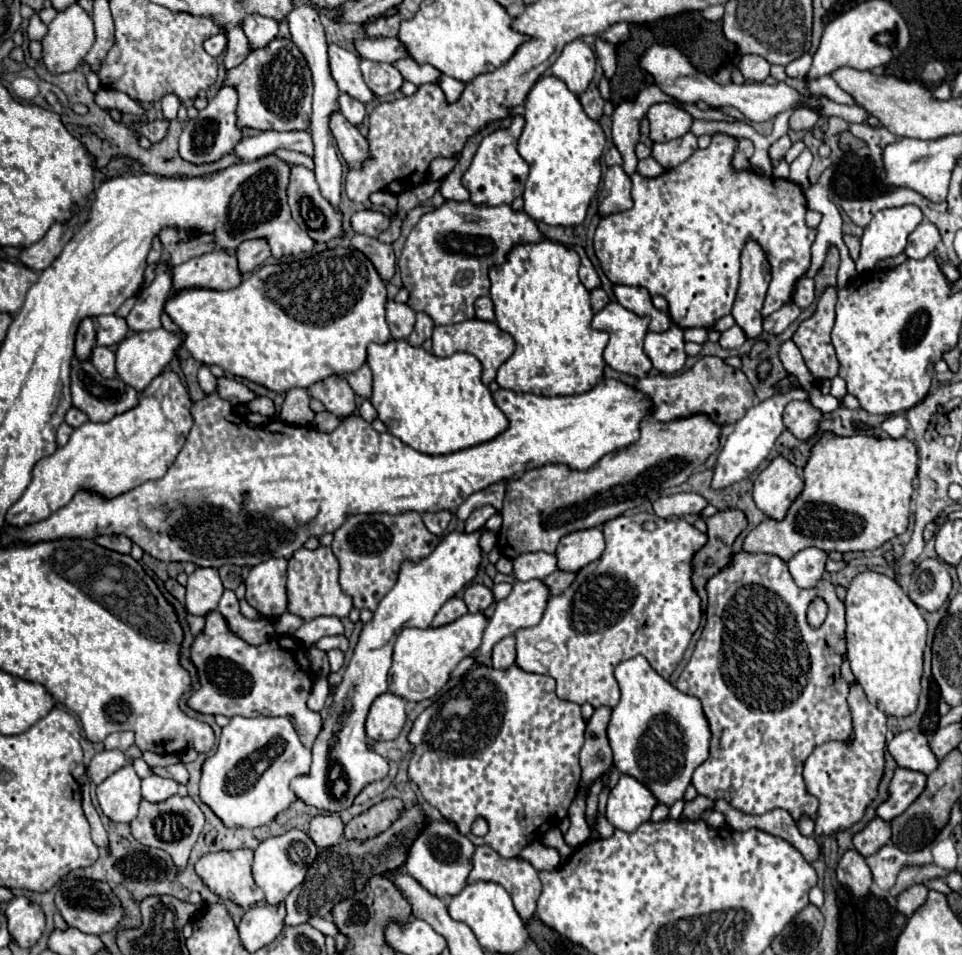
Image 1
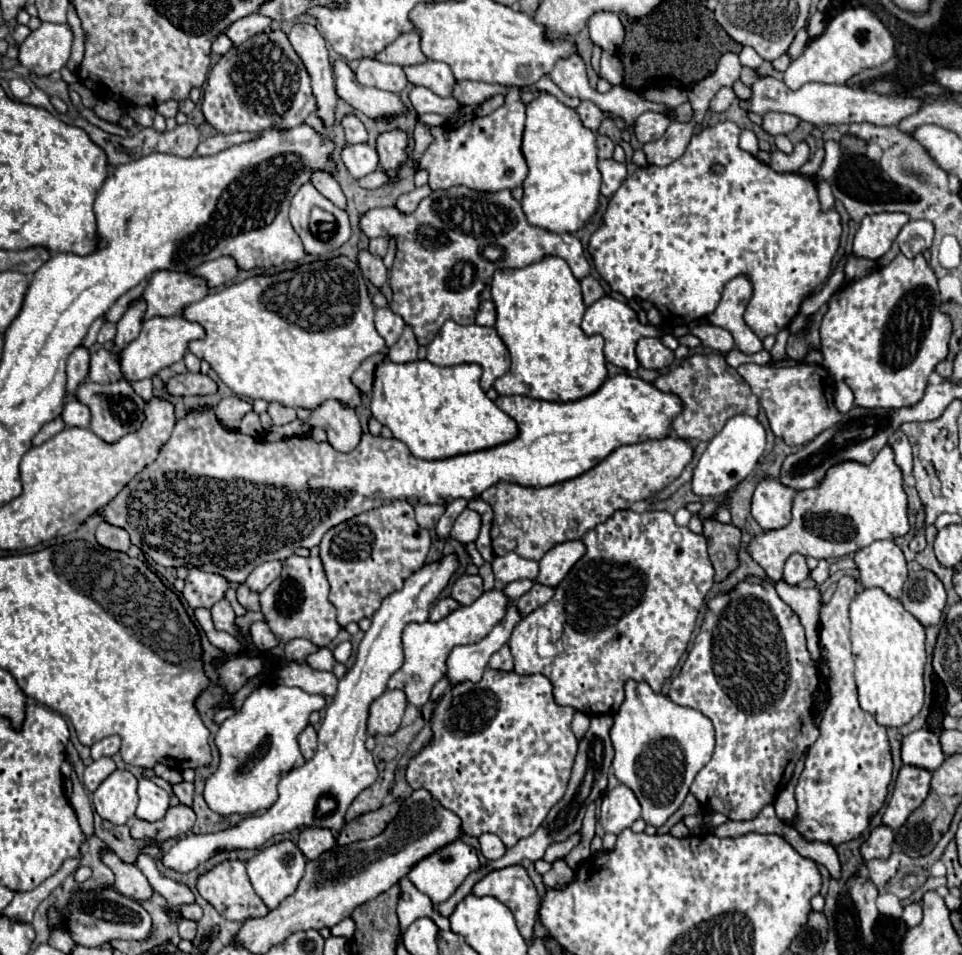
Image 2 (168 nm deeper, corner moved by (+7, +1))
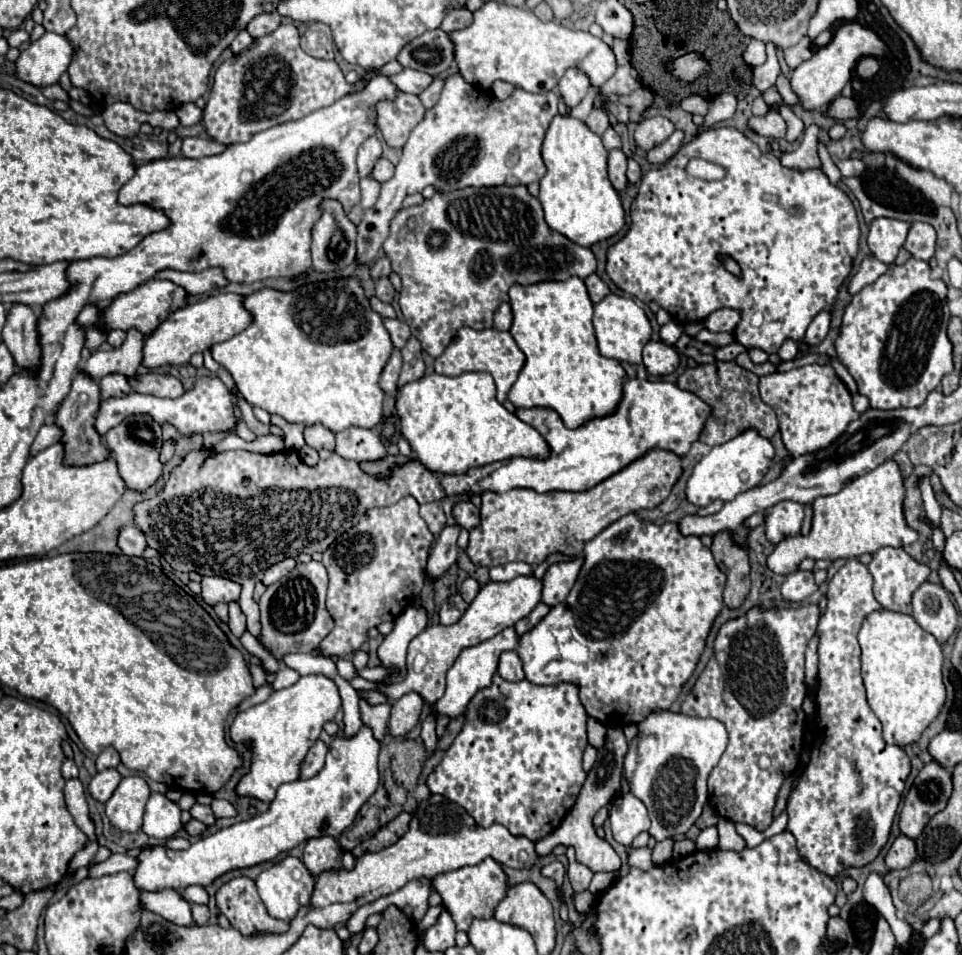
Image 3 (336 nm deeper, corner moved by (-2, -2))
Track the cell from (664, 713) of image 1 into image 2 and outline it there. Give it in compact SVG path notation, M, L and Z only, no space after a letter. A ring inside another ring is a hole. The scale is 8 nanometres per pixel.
M627 680L625 700L613 716L611 742L615 750L613 774L629 786L643 808L643 820L661 826L685 800L695 774L711 760L713 724L699 710L675 704L669 696L653 692L649 684Z

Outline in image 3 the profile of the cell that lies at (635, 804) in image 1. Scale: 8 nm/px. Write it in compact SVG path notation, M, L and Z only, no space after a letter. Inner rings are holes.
M624 793L614 799L610 807L610 827L614 839L628 847L636 835L650 829L650 819L644 803L632 793Z

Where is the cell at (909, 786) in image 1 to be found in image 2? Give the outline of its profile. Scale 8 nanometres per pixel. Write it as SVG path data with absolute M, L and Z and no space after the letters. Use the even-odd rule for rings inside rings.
M903 766L895 780L891 800L883 814L883 824L897 830L905 824L907 816L927 798L931 772L915 766Z

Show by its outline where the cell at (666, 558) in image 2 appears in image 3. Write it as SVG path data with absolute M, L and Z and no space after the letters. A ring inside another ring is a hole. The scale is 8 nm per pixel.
M634 513L614 521L610 527L606 527L602 533L598 533L594 539L590 539L584 547L584 563L580 569L580 575L570 591L570 595L566 597L566 601L562 601L560 605L552 607L548 611L548 615L528 633L524 633L520 637L518 643L518 657L524 665L524 673L526 679L530 683L536 685L554 685L554 683L576 683L580 687L580 701L586 709L586 713L594 719L598 719L602 725L606 727L626 727L632 723L640 723L642 719L646 719L646 715L650 715L652 711L668 711L672 707L672 703L678 699L684 683L692 677L700 655L706 647L706 637L714 625L714 619L718 617L718 613L724 607L722 601L722 591L724 591L724 583L726 583L726 575L718 569L712 553L708 547L702 545L702 541L698 537L684 537L678 531L676 523L664 523L664 525L654 525L650 521L642 521L638 519Z

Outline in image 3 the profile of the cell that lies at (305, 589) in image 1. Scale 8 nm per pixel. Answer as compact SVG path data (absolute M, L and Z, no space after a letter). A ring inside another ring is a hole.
M318 561L298 563L286 577L268 585L260 597L260 635L258 643L278 661L288 653L312 653L318 643L330 633L334 621L326 611L324 599L328 589L326 567Z

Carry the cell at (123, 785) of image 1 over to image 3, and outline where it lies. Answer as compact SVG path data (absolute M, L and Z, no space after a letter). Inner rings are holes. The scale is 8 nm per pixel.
M124 777L114 795L106 801L106 815L110 823L120 831L138 831L142 827L148 797L150 789L142 777Z

